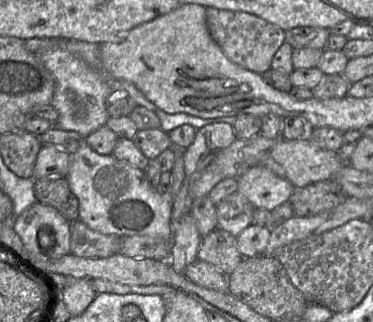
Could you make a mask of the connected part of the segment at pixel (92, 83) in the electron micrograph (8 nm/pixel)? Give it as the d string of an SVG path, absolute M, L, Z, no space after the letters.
M63 48L35 54L55 80L55 90L50 105L57 111L58 118L53 126L65 131L78 132L83 138L104 126L109 118L106 100L113 90L100 71Z

